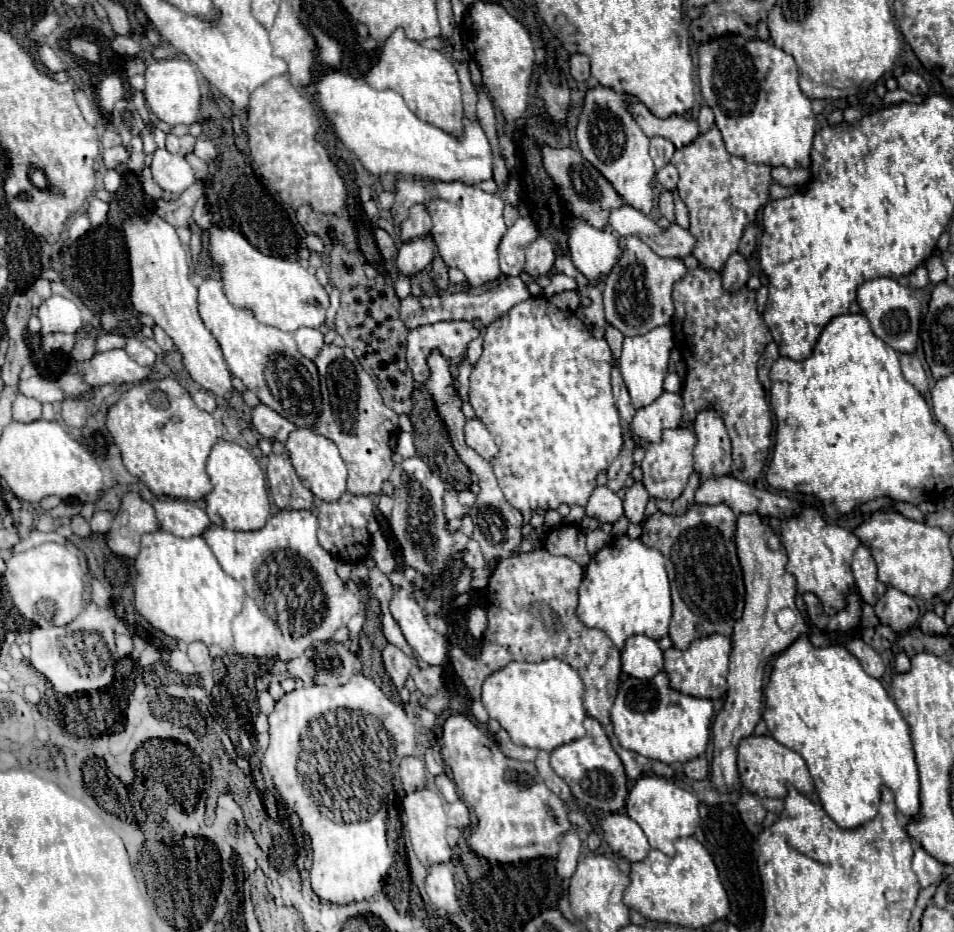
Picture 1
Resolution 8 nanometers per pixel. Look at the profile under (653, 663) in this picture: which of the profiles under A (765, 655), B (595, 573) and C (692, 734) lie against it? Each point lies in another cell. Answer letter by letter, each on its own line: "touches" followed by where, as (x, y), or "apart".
A: apart
B: touches (635, 635)
C: touches (646, 679)

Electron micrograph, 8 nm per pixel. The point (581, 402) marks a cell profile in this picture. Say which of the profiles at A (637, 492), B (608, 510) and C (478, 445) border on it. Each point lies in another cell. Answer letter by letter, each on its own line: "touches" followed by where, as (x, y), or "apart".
A: apart
B: touches (590, 495)
C: touches (491, 436)

